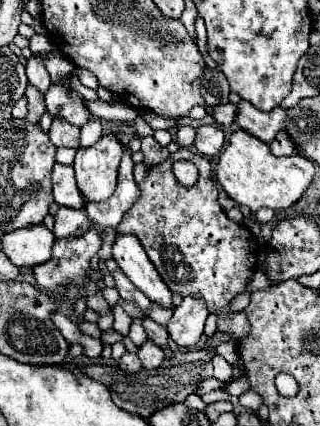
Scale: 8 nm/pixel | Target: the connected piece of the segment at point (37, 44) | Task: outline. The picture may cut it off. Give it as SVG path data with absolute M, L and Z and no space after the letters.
M35 34L33 38L31 38L31 52L33 54L39 54L39 52L51 52L53 50L53 42L51 42L51 38L47 36L47 34Z

